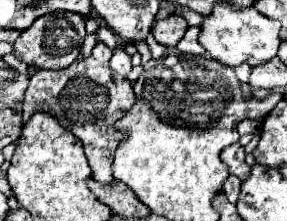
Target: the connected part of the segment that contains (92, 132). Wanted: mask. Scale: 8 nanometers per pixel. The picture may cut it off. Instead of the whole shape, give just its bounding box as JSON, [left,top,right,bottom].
[22,41,134,185]

